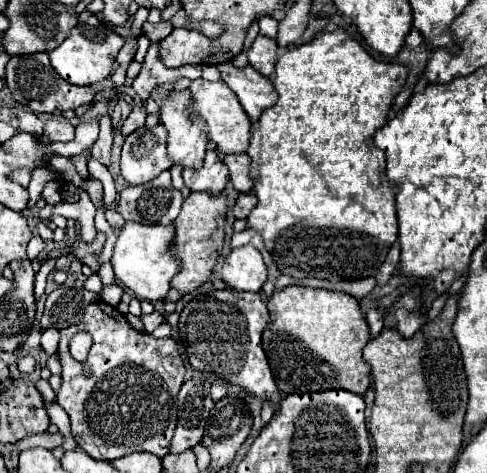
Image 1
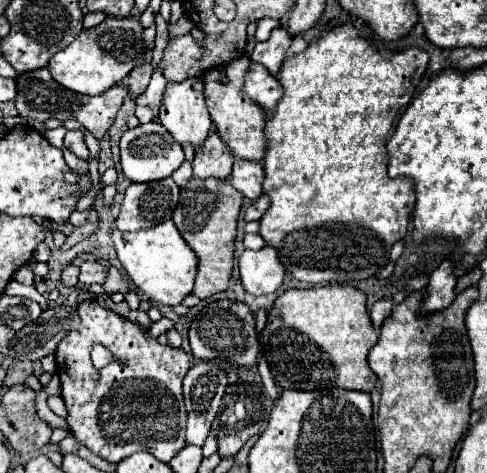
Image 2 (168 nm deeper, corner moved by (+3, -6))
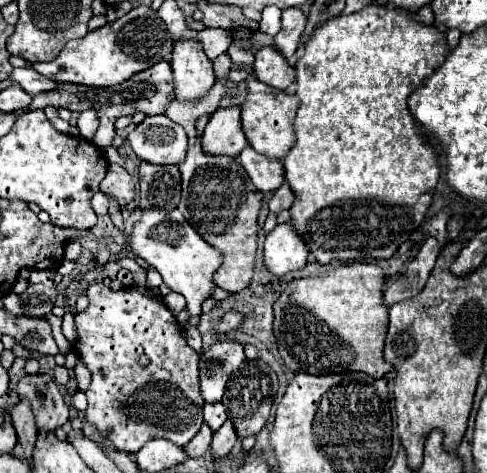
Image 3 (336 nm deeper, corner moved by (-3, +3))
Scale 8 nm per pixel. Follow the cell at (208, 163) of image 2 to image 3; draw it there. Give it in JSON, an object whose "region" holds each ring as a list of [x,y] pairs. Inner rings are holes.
{"region":[[[241,106],[219,108],[203,132],[203,150],[211,156],[239,156],[247,146],[241,128]]]}

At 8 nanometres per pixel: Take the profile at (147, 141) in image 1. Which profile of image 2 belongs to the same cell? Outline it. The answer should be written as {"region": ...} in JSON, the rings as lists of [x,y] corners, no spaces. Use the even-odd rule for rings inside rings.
{"region":[[[147,123],[135,129],[127,129],[121,137],[119,147],[121,147],[121,169],[131,183],[149,183],[149,181],[165,179],[185,159],[181,145],[173,141],[173,137],[167,133],[167,129],[163,129],[161,123]]]}

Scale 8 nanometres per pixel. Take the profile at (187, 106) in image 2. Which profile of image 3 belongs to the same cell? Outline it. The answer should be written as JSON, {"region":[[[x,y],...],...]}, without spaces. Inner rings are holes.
{"region":[[[179,38],[175,42],[171,66],[175,74],[177,100],[201,98],[215,82],[213,62],[195,38]]]}

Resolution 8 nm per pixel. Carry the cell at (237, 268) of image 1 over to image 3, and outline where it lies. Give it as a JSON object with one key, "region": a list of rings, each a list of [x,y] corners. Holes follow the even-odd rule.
{"region":[[[279,224],[273,232],[267,234],[263,246],[265,266],[271,274],[283,276],[293,270],[301,270],[307,266],[309,248],[297,236],[297,230],[291,224]]]}

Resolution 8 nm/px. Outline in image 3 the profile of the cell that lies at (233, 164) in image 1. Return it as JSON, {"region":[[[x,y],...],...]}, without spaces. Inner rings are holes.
{"region":[[[247,146],[239,154],[239,160],[241,160],[243,168],[247,170],[247,174],[251,176],[253,184],[261,192],[275,192],[285,180],[285,168],[283,168],[281,160],[265,158],[263,154],[255,152],[251,146]]]}

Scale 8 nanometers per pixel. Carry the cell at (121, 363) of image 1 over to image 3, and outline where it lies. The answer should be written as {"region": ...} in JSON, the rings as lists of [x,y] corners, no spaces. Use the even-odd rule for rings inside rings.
{"region":[[[101,282],[91,284],[87,296],[87,310],[75,314],[75,350],[93,374],[91,386],[85,392],[89,400],[89,408],[85,412],[87,420],[97,426],[103,440],[109,440],[121,452],[135,454],[145,442],[153,438],[165,438],[175,442],[177,446],[185,446],[203,424],[205,400],[199,392],[199,354],[187,344],[177,318],[157,296],[151,294],[149,288],[127,286],[115,292]],[[141,354],[149,358],[149,366],[139,364]]]}

